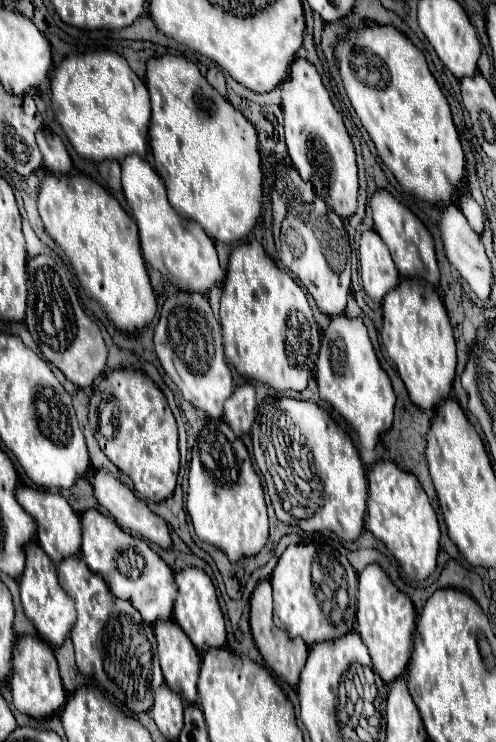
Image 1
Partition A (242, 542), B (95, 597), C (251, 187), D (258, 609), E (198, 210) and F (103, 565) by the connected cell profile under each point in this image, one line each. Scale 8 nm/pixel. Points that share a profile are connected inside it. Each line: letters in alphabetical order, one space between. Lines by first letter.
A
B
C E
D
F

